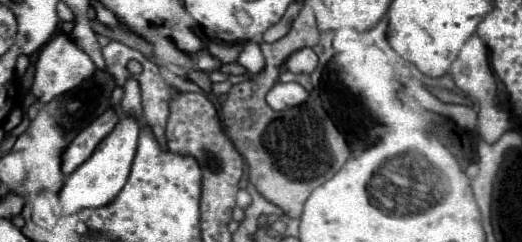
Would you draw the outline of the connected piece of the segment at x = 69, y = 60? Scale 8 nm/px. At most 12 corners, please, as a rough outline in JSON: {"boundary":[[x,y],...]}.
{"boundary":[[65,33],[39,53],[31,93],[49,103],[95,65]]}

